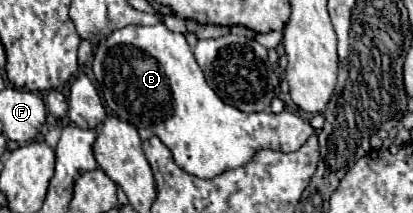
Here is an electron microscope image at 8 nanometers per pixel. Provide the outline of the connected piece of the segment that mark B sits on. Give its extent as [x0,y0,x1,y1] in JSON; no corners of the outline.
[93,24,313,178]

